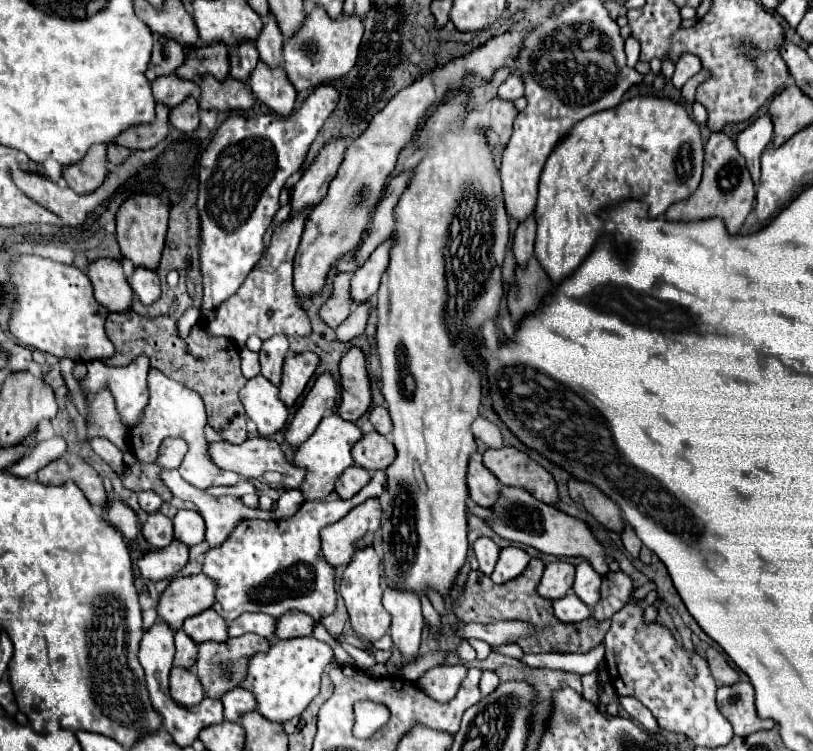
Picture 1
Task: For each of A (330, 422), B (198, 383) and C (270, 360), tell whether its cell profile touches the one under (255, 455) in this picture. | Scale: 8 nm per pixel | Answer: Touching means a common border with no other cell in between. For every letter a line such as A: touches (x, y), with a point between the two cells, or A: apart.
A: touches (304, 469)
B: touches (234, 443)
C: apart

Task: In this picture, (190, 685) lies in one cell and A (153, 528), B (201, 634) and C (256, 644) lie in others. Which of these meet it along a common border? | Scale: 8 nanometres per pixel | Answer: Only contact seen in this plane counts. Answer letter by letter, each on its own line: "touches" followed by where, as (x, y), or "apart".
A: apart
B: apart
C: touches (199, 681)

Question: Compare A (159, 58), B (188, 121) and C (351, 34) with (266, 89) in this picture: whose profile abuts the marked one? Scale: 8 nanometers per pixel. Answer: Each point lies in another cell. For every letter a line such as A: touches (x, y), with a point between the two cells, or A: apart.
A: apart
B: apart
C: touches (288, 79)

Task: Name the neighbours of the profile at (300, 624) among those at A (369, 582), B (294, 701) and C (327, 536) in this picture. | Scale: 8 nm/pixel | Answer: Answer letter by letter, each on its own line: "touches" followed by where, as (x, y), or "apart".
A: apart
B: touches (292, 638)
C: apart

